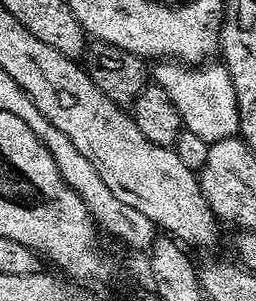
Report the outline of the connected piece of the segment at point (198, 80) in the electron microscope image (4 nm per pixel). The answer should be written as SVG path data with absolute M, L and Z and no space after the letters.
M177 62L154 64L157 65L152 65L151 68L152 83L163 86L171 102L175 102L175 110L179 110L184 131L196 134L208 144L226 140L240 133L235 86L231 86L231 74L227 74L224 64L220 62L209 62L204 66L182 66Z

